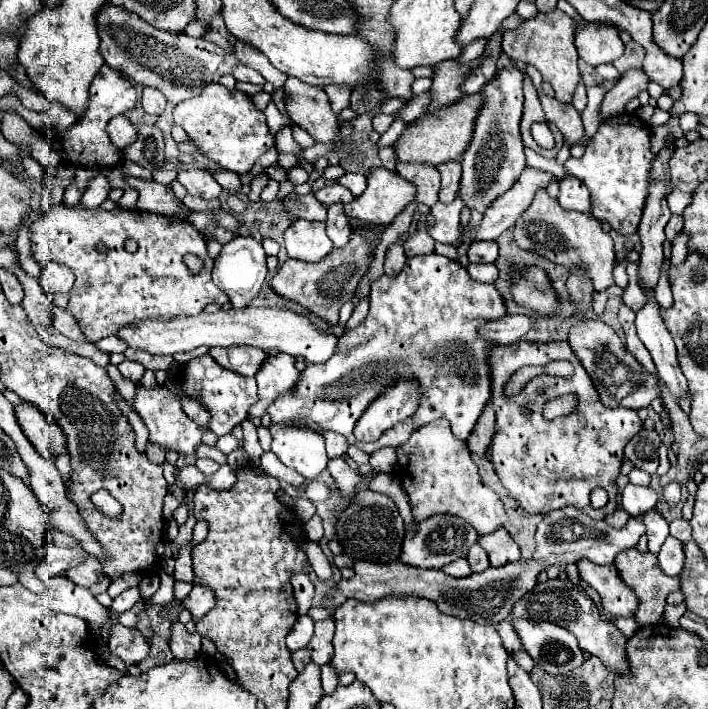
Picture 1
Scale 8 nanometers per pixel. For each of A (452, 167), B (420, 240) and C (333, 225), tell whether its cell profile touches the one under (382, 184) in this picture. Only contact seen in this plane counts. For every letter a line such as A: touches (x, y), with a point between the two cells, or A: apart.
A: apart
B: apart
C: touches (346, 212)

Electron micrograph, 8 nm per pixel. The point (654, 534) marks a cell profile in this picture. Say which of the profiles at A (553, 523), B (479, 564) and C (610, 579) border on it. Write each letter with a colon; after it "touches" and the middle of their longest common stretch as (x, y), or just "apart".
A: touches (642, 524)
B: apart
C: apart

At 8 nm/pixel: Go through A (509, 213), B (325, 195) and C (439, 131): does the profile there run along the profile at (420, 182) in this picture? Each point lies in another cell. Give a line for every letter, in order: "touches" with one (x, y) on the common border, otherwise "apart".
A: apart
B: apart
C: touches (418, 161)

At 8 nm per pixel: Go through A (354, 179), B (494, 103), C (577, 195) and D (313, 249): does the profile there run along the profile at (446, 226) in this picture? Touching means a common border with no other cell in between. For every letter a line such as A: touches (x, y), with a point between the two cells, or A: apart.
A: apart
B: touches (462, 200)
C: apart
D: apart

